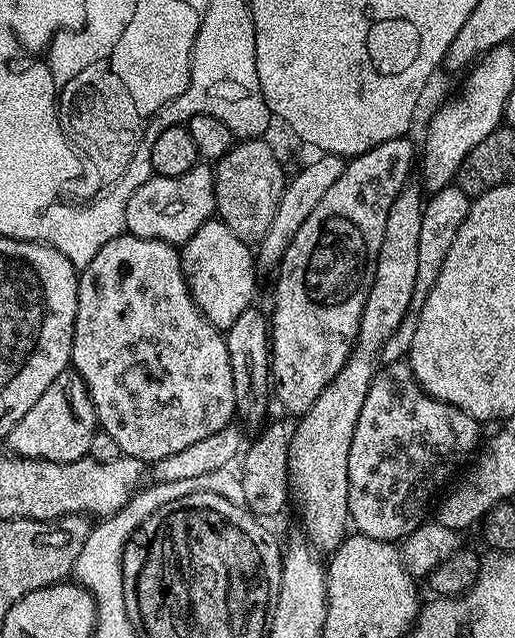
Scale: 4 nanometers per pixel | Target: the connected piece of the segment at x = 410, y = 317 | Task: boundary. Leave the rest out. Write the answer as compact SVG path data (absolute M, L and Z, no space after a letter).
M450 186L439 190L428 199L422 210L422 232L419 237L419 268L416 271L414 296L411 298L410 308L399 322L399 330L387 338L381 351L381 360L386 365L404 361L409 354L409 347L415 338L417 313L421 311L423 302L427 302L427 294L431 294L431 286L435 286L435 278L439 278L439 270L443 266L443 258L447 258L447 250L451 250L451 242L455 242L455 234L459 234L459 226L463 226L463 218L467 218L467 210L471 197L463 189Z

